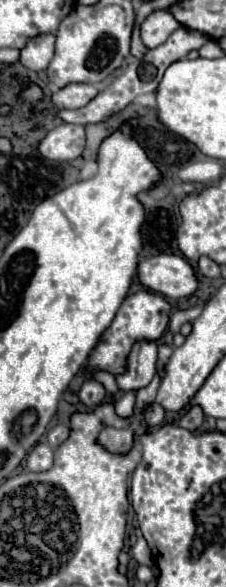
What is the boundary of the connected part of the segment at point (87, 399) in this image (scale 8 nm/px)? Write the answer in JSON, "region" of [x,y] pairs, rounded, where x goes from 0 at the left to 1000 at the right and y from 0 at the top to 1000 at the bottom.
{"region":[[[376,646],[367,649],[367,656],[350,663],[350,680],[394,697],[420,693],[420,690],[438,690],[447,683],[465,683],[465,676],[473,676],[473,666],[465,666],[465,659],[438,649],[420,649],[420,646]]]}

